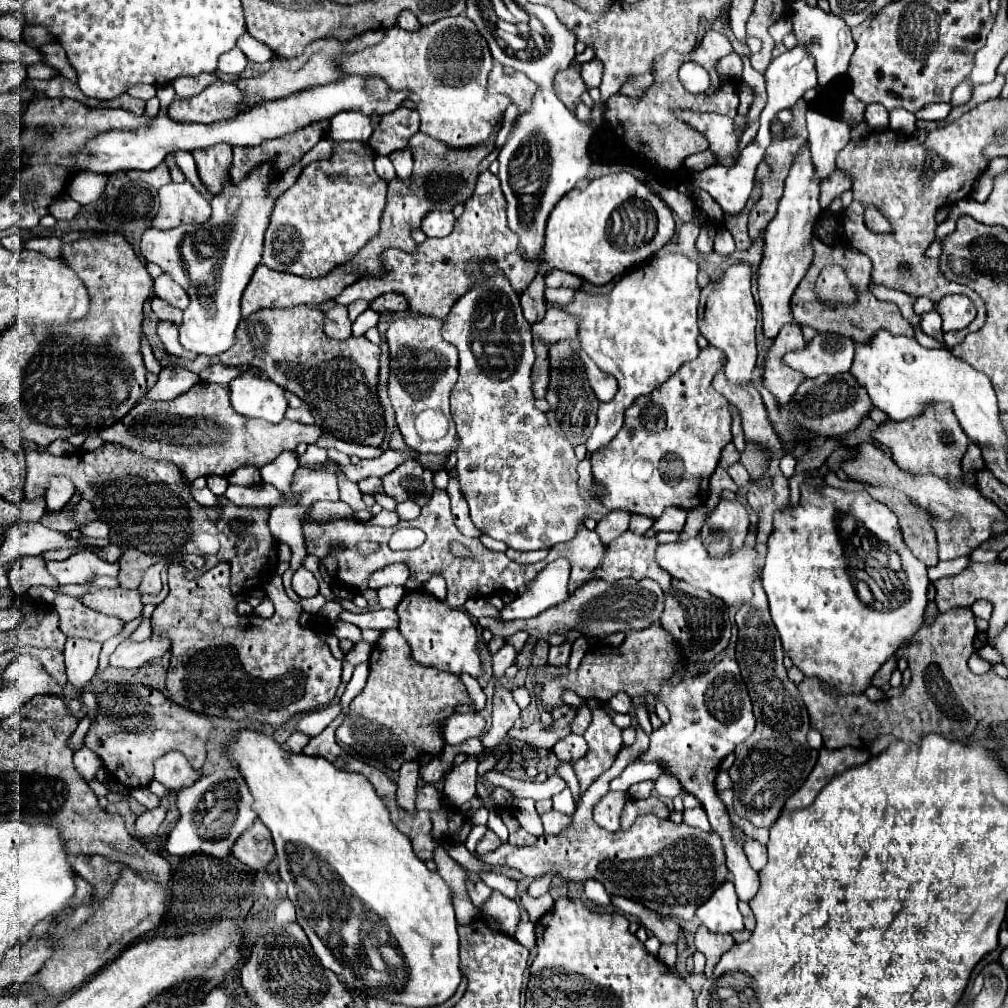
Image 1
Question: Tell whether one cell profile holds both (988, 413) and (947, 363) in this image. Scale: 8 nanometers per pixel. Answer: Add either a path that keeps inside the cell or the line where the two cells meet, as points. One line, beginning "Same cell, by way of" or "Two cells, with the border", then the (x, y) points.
Same cell, by way of (961, 382)

